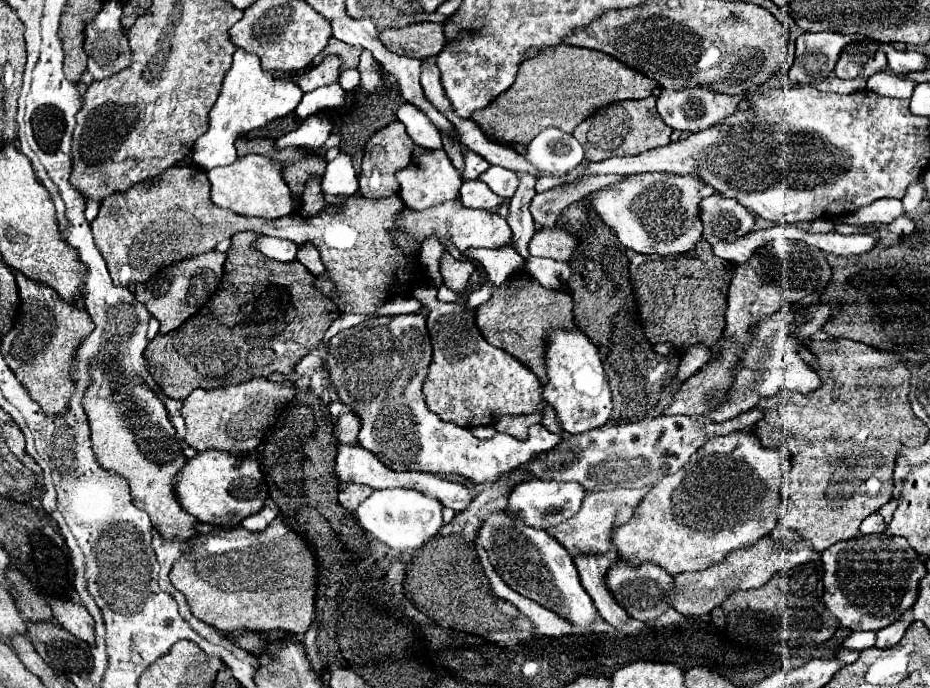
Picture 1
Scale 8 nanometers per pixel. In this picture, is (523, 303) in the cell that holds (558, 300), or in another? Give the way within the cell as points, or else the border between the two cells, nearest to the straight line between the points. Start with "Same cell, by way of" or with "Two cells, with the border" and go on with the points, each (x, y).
Same cell, by way of (540, 300)

